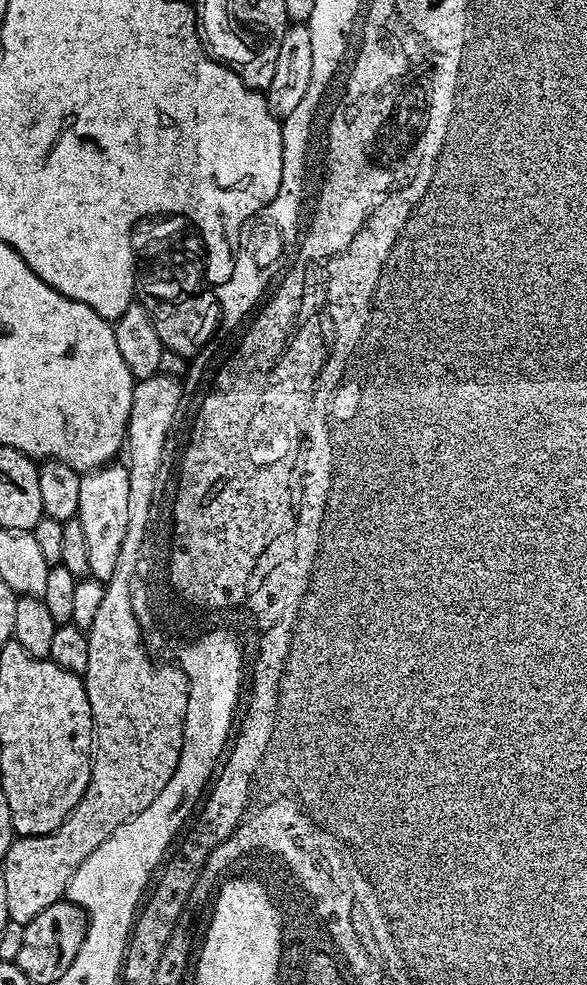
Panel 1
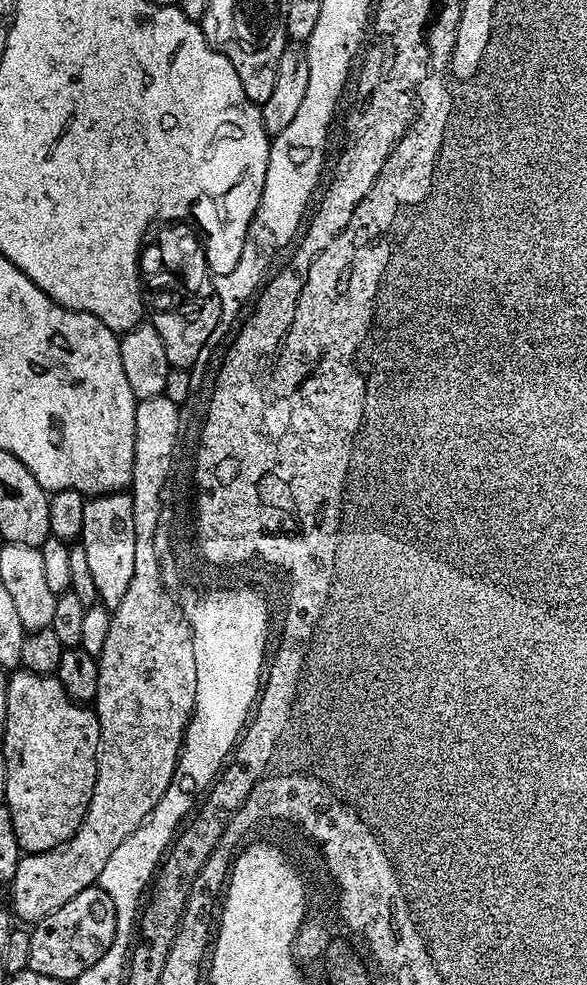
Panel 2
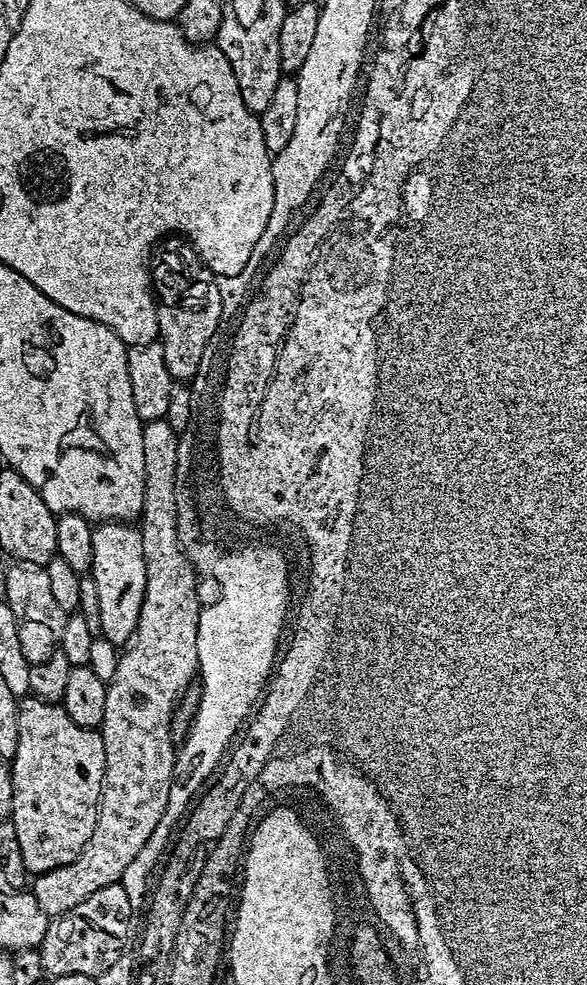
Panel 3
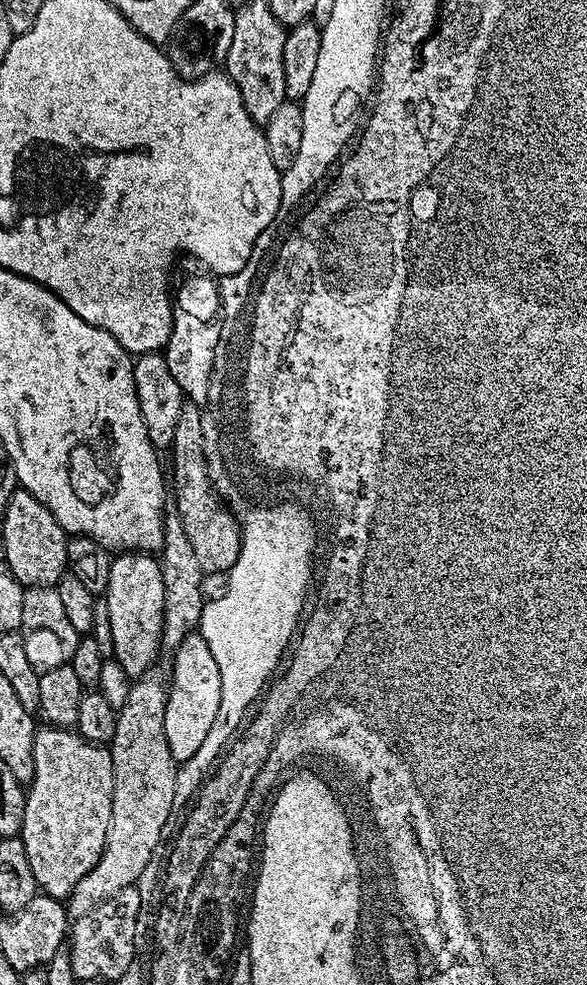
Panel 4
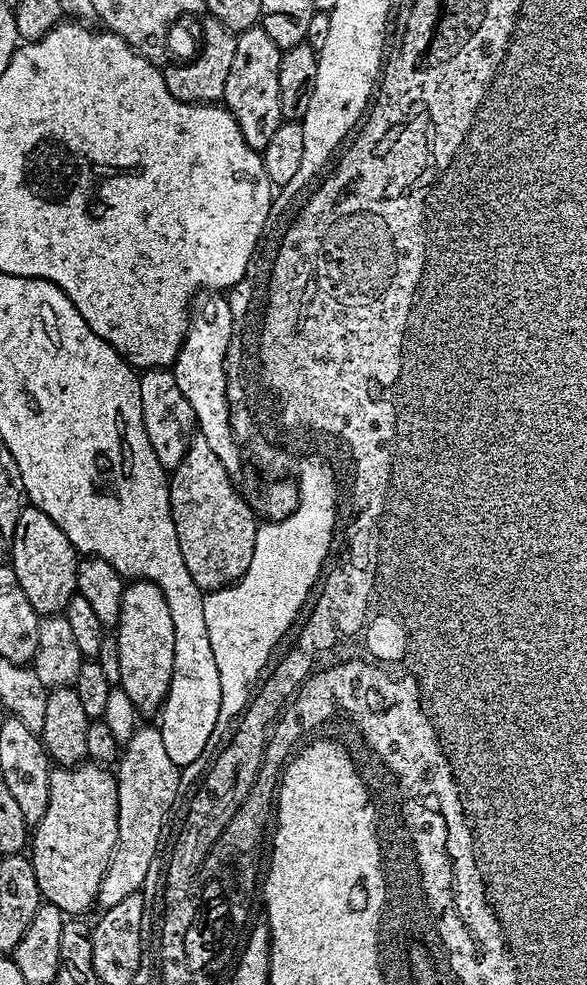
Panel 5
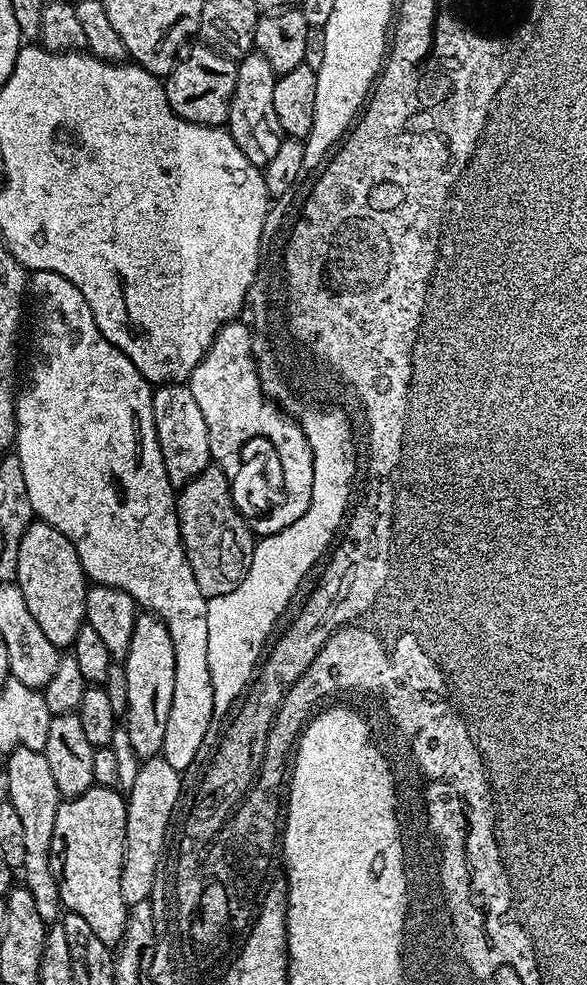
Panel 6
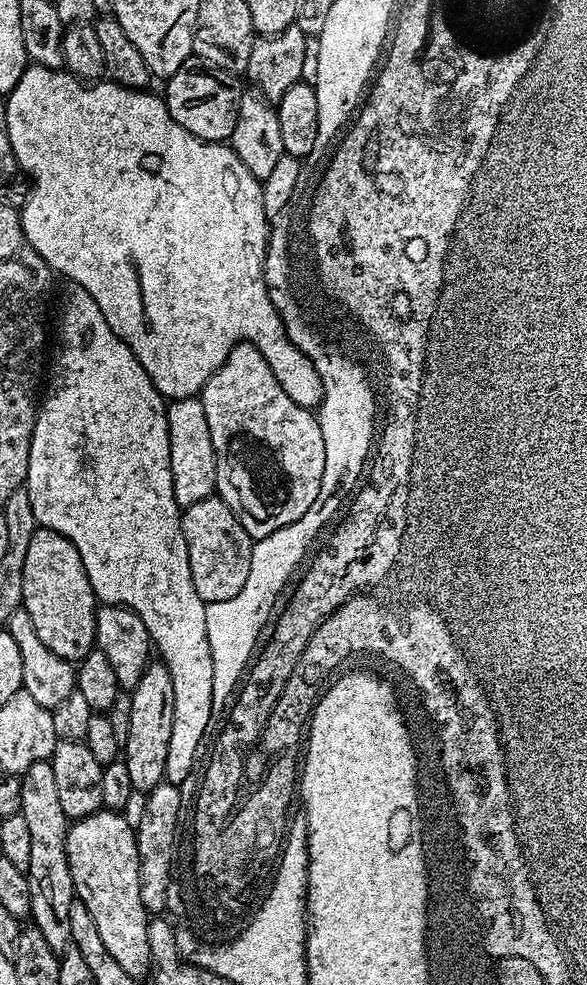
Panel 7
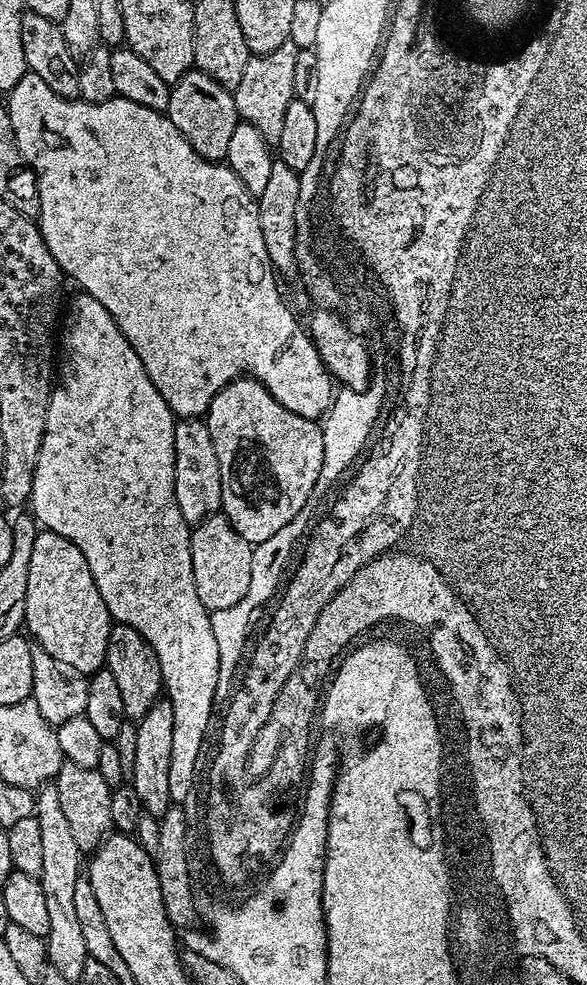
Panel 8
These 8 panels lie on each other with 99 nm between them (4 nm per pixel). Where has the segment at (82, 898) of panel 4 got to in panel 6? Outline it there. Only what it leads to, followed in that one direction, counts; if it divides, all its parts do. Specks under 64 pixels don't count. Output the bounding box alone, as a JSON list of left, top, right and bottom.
[122,758,180,906]

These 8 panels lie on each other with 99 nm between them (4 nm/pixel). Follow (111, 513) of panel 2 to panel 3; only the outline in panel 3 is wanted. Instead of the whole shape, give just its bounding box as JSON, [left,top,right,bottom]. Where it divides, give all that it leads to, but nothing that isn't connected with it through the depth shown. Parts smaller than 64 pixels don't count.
[90,521,148,640]

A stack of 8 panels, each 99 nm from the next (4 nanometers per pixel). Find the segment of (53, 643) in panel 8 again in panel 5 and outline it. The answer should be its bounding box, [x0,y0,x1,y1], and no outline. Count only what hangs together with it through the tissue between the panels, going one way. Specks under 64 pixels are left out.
[10,507,78,617]

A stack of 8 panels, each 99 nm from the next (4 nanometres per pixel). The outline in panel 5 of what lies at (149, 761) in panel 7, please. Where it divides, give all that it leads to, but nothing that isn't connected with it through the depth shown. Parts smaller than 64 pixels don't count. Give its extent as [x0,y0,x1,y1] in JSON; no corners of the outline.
[116,580,174,715]

